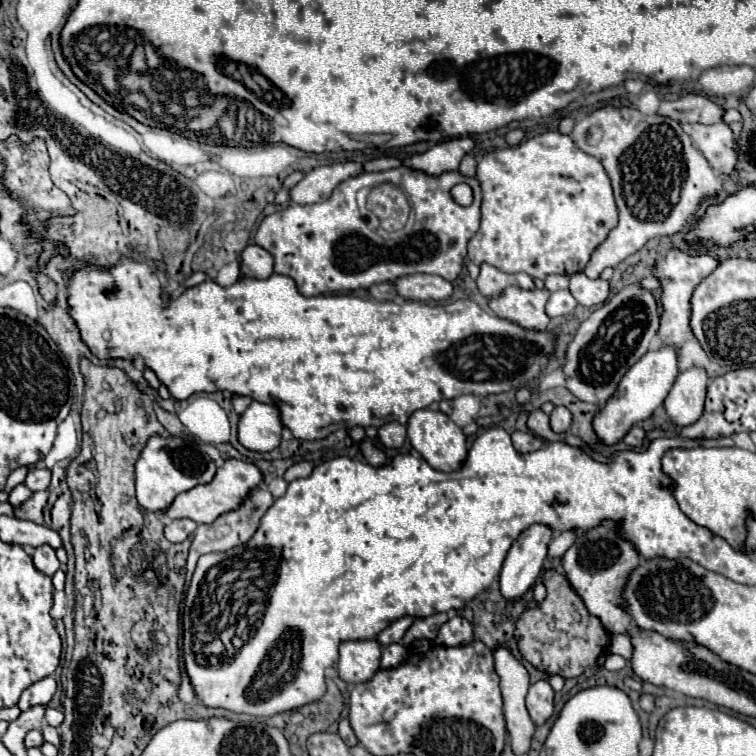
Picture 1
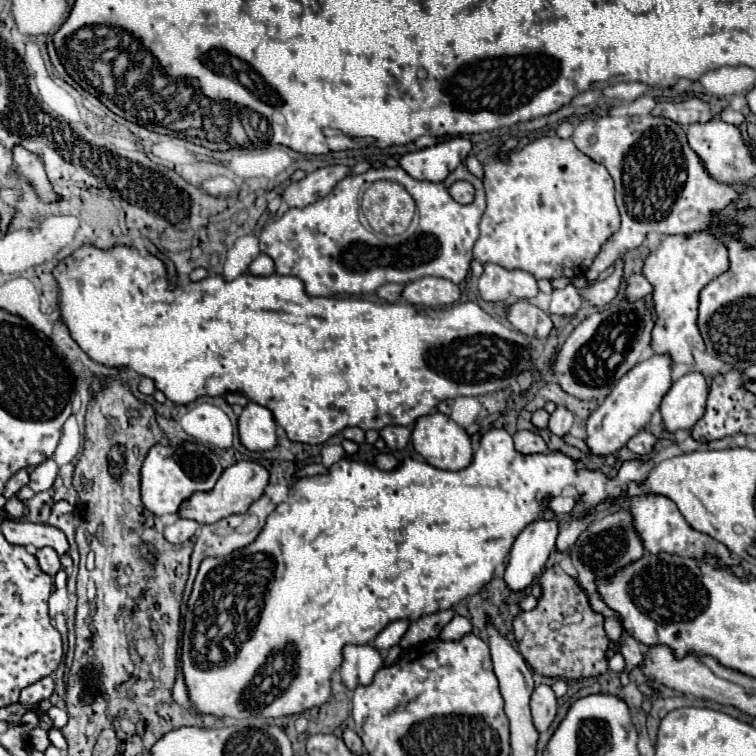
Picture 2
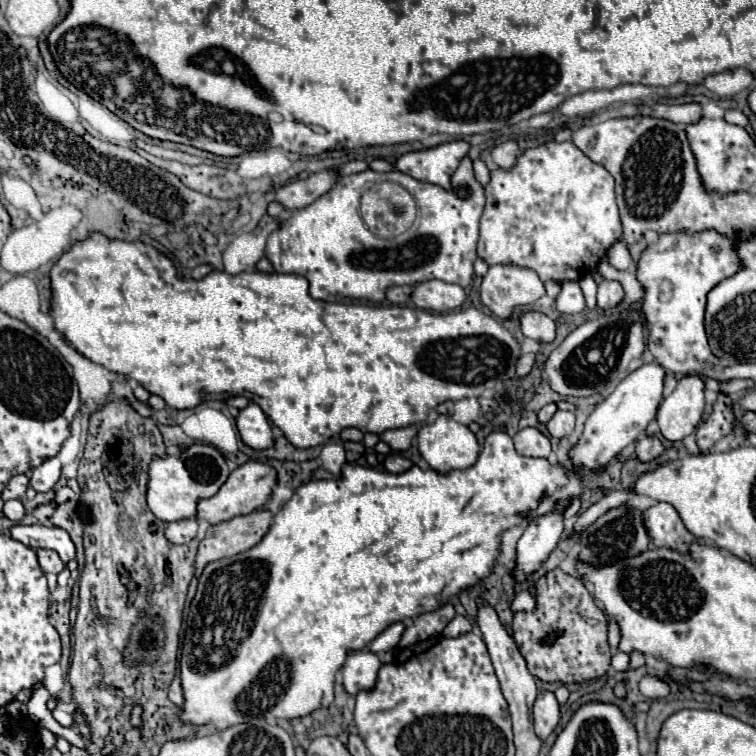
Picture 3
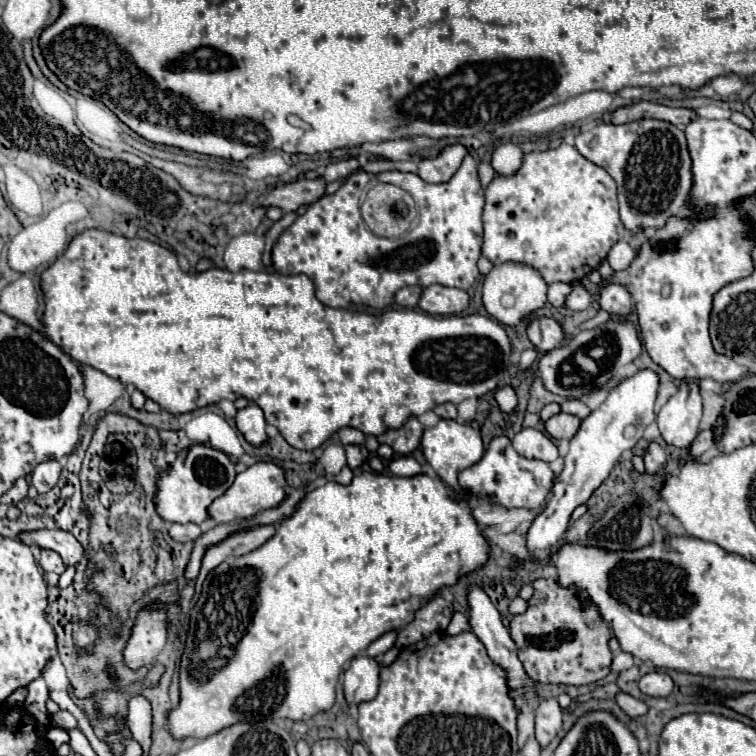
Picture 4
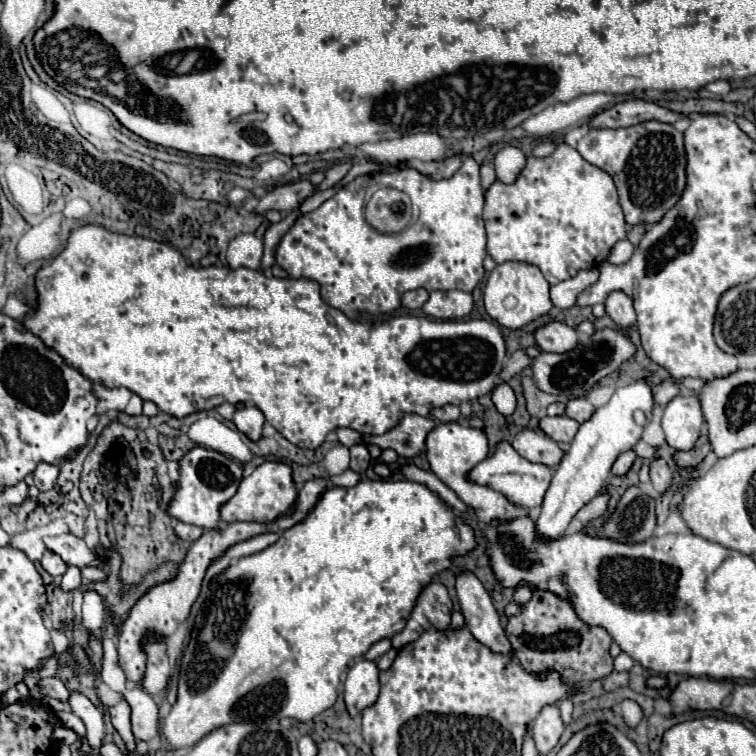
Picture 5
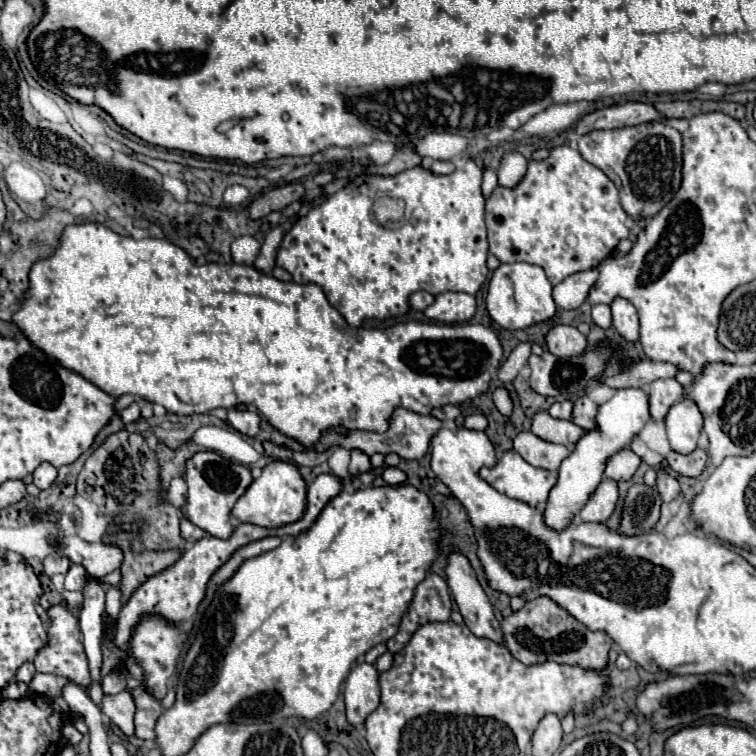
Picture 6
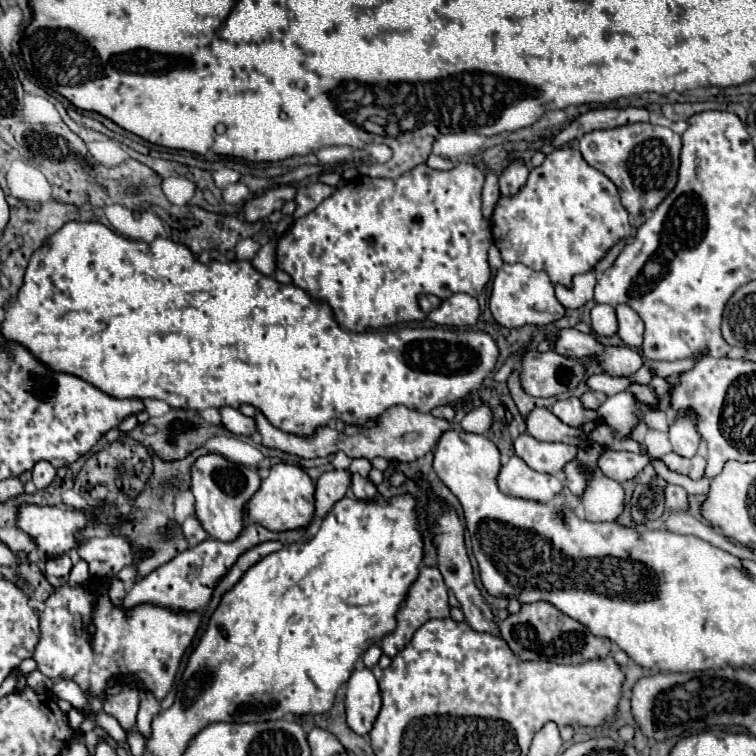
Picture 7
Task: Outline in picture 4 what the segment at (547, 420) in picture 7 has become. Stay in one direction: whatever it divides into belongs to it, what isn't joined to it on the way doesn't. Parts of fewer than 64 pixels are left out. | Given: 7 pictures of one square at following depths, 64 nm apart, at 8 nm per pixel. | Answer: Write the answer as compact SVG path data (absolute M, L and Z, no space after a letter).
M560 412L560 414L552 416L550 420L546 420L544 426L546 426L546 432L552 438L556 438L556 440L570 440L578 432L580 420L576 416L570 416L570 414Z

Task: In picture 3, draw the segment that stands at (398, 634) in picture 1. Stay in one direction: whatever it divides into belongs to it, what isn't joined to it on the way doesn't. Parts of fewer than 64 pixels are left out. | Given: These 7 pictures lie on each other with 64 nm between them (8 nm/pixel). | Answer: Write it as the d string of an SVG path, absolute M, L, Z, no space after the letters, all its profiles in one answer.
M396 622L396 624L388 626L380 636L376 636L372 640L372 644L368 646L368 650L374 652L374 654L386 652L386 650L394 650L396 644L398 644L398 640L400 640L400 636L402 636L402 632L404 632L404 624L402 622Z

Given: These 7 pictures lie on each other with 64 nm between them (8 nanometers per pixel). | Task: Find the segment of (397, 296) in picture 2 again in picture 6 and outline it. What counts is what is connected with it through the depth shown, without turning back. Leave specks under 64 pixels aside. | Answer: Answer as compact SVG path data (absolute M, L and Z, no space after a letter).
M414 292L410 296L410 306L418 312L424 312L424 308L428 308L432 304L432 300L434 300L434 296L430 292Z

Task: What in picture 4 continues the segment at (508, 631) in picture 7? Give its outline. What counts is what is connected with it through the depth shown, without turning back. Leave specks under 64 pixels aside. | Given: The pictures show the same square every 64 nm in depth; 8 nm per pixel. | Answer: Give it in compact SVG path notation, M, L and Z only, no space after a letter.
M540 578L532 586L534 586L534 596L528 600L528 610L524 614L514 616L508 626L526 674L540 684L576 684L576 686L606 678L610 674L610 664L612 664L612 654L608 648L612 632L608 624L600 620L596 608L592 604L582 606L574 590L558 586L552 578L548 580Z

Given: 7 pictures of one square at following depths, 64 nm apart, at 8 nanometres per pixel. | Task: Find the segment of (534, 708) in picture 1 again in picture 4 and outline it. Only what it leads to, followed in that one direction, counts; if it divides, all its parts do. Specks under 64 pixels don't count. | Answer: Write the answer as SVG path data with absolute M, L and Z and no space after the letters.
M546 698L536 708L536 740L546 748L562 730L562 710L556 698Z

